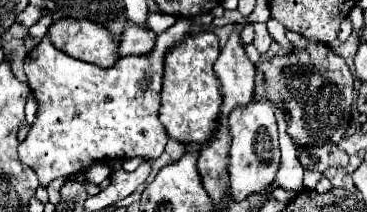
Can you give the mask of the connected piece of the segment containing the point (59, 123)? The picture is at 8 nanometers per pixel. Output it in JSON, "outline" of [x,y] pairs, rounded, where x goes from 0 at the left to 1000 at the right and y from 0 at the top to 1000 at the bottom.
{"outline":[[[488,85],[460,142],[428,170],[422,226],[395,264],[346,264],[330,274],[308,321],[275,321],[259,302],[237,302],[204,283],[166,236],[155,236],[134,170],[123,170],[68,274],[68,349],[79,406],[101,462],[106,519],[101,557],[84,585],[74,651],[52,679],[52,755],[90,792],[106,830],[112,877],[134,877],[155,840],[199,830],[237,811],[264,764],[292,755],[346,755],[346,745],[390,745],[417,755],[433,745],[460,660],[444,585],[433,575],[433,462],[439,462],[439,377],[444,377],[444,292],[460,217],[493,198],[515,151],[515,94]]]}

